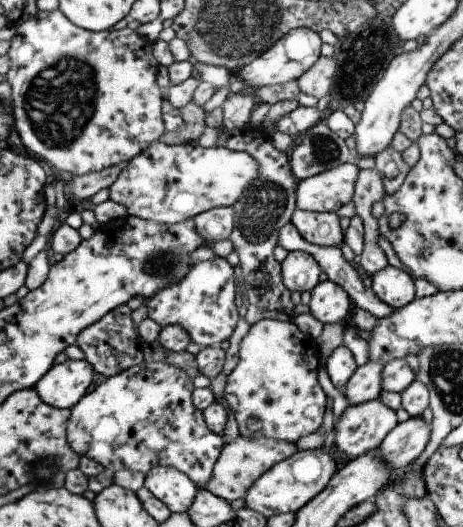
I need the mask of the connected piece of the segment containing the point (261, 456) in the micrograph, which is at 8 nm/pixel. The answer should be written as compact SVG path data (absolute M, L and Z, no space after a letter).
M237 435L232 441L222 445L221 452L212 466L211 476L205 482L204 488L211 494L224 498L227 502L233 502L236 498L243 498L246 490L257 478L276 462L281 462L284 458L290 457L295 451L297 450L293 443L263 437L248 439Z

